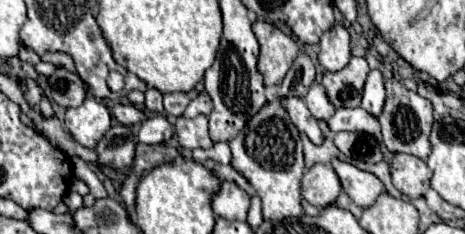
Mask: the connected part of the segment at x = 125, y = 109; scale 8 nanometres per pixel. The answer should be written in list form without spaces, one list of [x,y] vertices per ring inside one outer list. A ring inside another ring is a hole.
[[[114,104],[112,114],[124,126],[134,126],[134,124],[138,124],[138,122],[142,122],[146,118],[144,112],[138,110],[134,104]]]

